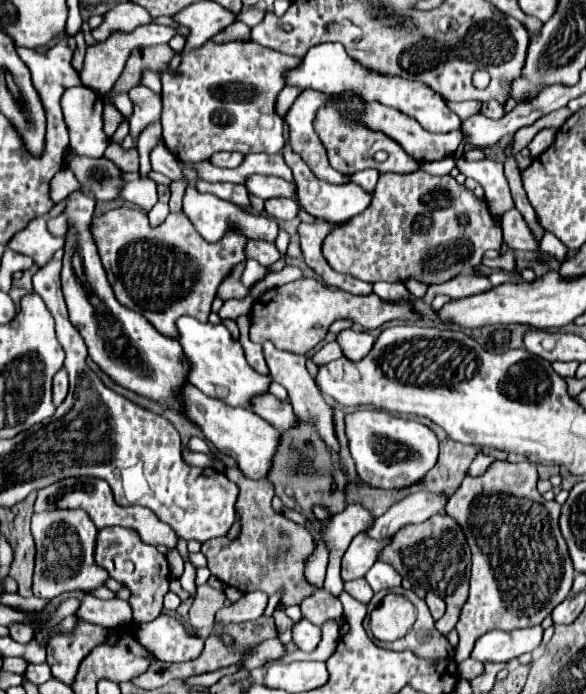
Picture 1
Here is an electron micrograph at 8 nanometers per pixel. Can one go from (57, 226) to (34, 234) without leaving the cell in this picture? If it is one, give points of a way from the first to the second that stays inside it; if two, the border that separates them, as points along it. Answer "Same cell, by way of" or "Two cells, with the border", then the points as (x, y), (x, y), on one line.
Two cells, with the border (47, 218), (46, 222), (48, 231), (58, 240)

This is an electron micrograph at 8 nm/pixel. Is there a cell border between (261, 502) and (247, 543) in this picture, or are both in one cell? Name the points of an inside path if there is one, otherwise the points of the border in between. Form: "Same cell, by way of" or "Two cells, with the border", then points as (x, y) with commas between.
Same cell, by way of (259, 524)

